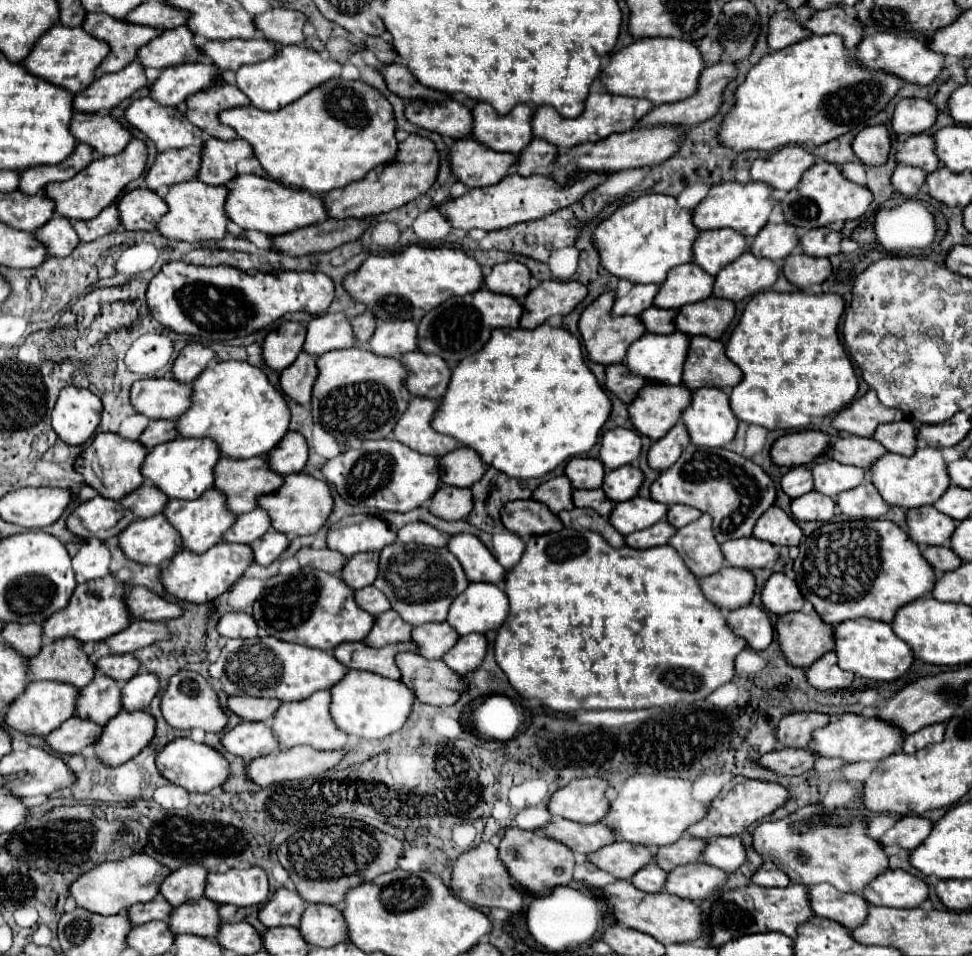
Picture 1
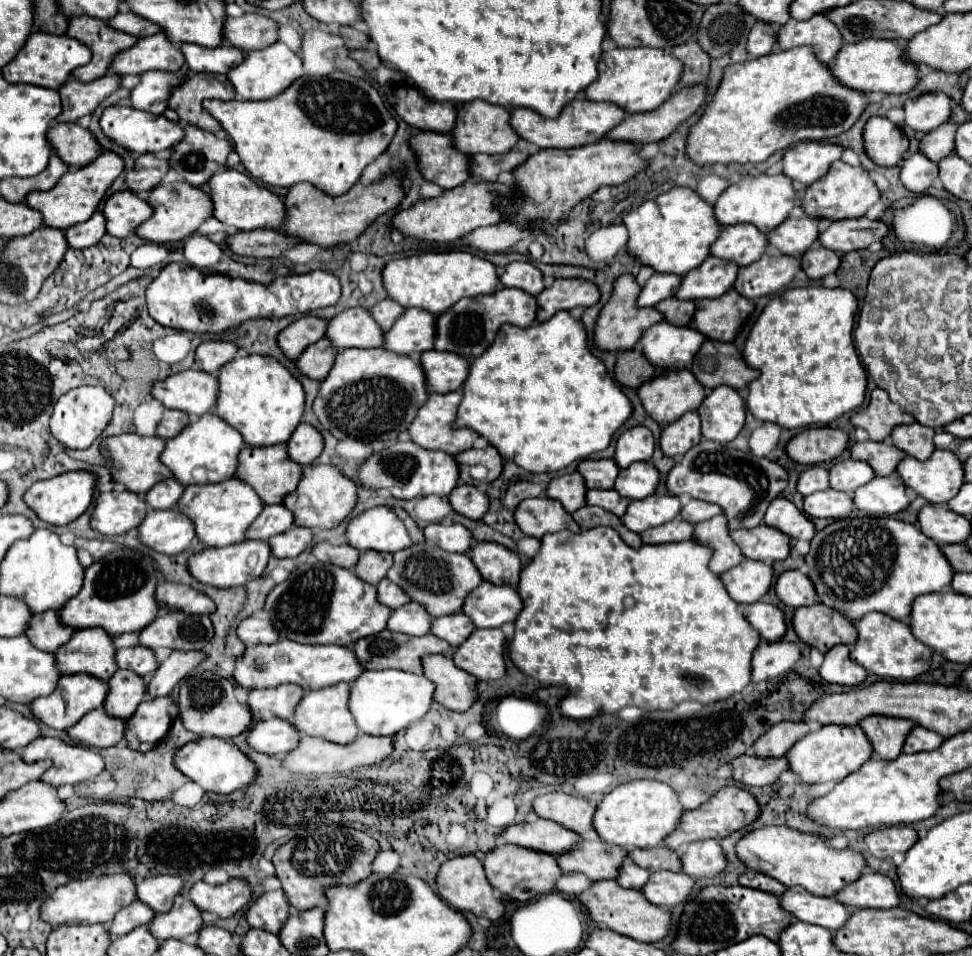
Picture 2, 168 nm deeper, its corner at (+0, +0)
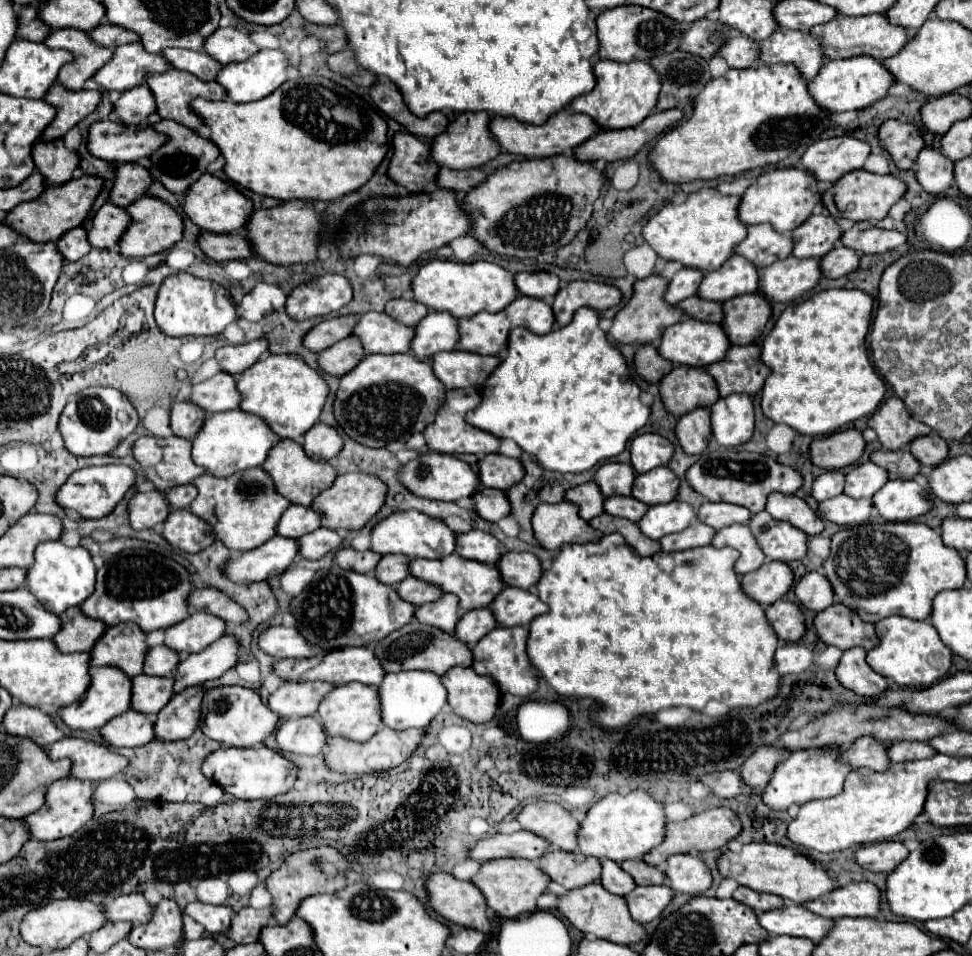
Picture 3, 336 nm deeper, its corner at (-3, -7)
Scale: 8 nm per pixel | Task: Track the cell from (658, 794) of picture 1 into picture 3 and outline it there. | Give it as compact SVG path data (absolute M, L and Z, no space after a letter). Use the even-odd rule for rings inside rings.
M633 790L629 794L607 794L597 804L593 804L581 822L579 832L579 850L585 856L609 858L615 862L621 860L639 860L651 848L665 840L665 806L657 802L651 794L643 790Z

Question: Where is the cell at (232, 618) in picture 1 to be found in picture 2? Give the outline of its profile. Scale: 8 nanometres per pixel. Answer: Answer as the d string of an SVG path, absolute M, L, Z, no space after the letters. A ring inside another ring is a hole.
M248 617L238 625L238 637L246 643L246 645L266 645L266 643L274 643L280 641L282 635L278 631L274 631L274 627L270 625L268 619L258 619L258 617Z

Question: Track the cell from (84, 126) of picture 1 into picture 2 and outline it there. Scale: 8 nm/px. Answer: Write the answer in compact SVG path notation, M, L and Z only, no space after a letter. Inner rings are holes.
M54 123L48 137L50 145L54 145L54 155L66 161L68 167L84 167L100 155L94 135L76 123Z

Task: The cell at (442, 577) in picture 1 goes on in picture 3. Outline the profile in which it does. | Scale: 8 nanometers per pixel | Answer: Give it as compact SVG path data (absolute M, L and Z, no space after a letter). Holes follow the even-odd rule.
M455 554L445 556L445 558L435 558L435 560L413 558L409 562L409 574L413 578L417 578L417 580L423 580L427 584L433 584L433 586L441 588L447 594L455 594L459 598L459 608L463 612L489 606L491 600L493 600L493 596L497 596L497 592L503 588L497 568L481 564L481 562L475 562L475 560L457 558Z

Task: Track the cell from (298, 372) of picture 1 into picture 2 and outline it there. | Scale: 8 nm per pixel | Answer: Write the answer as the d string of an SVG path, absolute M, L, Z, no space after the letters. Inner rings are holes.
M324 337L324 339L320 339L318 343L310 345L310 347L298 357L296 365L298 365L298 369L300 369L302 373L306 373L308 377L322 381L322 379L328 377L328 373L330 373L330 369L332 369L332 365L334 365L336 353L338 353L338 349L332 345L332 341L330 341L328 337Z

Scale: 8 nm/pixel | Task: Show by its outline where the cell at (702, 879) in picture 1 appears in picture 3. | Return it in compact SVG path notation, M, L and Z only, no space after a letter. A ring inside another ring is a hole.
M667 884L657 886L637 886L629 896L625 898L631 910L631 916L637 922L651 922L661 916L661 912L669 906L669 902L675 898L673 888Z

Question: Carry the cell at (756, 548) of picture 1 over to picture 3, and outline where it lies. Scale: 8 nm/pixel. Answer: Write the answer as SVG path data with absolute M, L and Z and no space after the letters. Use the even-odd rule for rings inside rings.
M759 512L757 516L751 516L749 530L755 536L761 552L769 560L779 562L791 562L801 560L807 552L807 536L803 532L797 532L791 524L773 520L767 512Z

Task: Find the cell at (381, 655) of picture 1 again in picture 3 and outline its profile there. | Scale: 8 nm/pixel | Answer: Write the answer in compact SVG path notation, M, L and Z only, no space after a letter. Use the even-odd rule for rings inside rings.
M417 620L409 622L401 630L389 634L387 638L379 640L373 648L381 668L385 672L399 672L399 670L429 670L435 674L445 674L451 666L471 666L471 650L463 642L455 640L451 634L437 632L437 628L429 628L425 624L417 624ZM389 648L389 658L387 658Z

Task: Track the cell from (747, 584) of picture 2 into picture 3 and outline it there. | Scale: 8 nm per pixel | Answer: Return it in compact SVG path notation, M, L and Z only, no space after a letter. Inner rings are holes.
M767 560L755 572L741 576L743 594L759 602L761 606L769 606L781 596L785 596L791 584L793 584L793 574L789 566L781 562L771 562L771 560Z

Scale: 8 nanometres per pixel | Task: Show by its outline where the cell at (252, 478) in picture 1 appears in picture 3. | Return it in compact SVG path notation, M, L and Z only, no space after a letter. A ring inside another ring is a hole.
M279 440L279 444L275 444L265 462L261 464L261 468L273 478L275 484L275 492L279 492L281 496L285 496L291 504L301 504L301 506L309 506L311 500L323 492L325 488L329 488L337 476L337 472L327 464L327 462L317 462L313 458L309 458L303 448L293 442L293 440Z

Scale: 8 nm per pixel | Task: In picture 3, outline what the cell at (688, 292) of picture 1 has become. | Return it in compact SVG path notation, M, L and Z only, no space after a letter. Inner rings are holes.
M731 256L721 268L703 276L697 296L703 300L725 302L739 294L757 290L757 268L743 256Z

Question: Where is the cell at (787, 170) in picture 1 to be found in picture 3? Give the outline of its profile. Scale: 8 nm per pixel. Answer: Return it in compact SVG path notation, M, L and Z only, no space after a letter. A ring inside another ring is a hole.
M841 136L811 144L801 156L801 164L815 180L835 182L843 174L861 168L867 156L869 146L865 142L855 136Z

